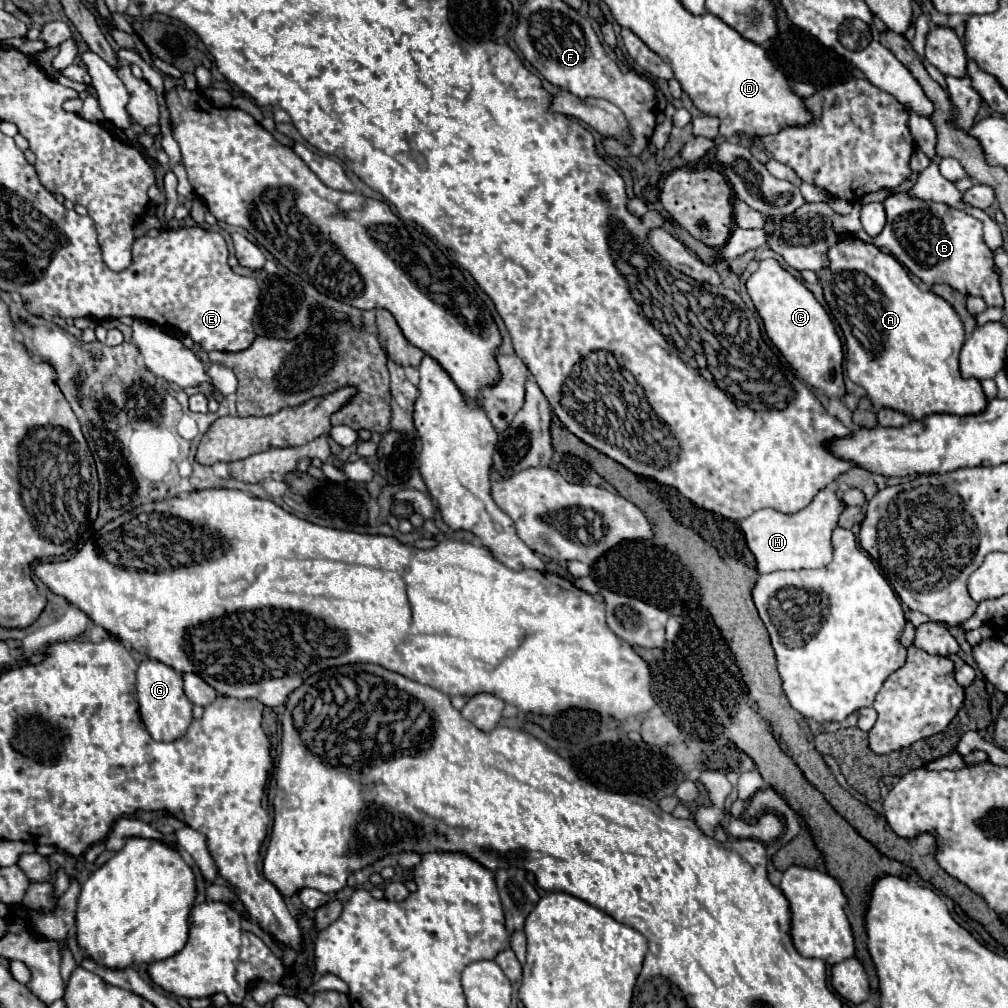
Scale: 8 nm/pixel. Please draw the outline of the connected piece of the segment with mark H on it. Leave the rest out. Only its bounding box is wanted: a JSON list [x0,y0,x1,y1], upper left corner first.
[740,488,844,574]

